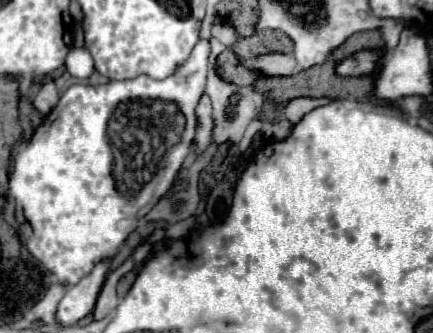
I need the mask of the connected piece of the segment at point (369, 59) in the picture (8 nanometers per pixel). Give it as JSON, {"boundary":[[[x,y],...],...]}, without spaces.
{"boundary":[[[360,52],[354,54],[352,58],[346,58],[338,64],[338,74],[340,76],[362,76],[370,74],[378,62],[378,52]]]}

